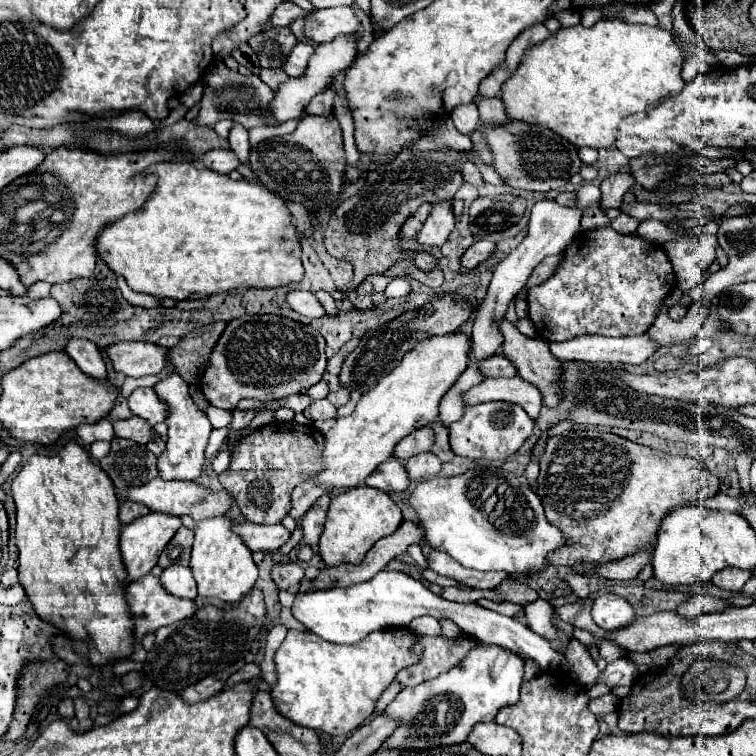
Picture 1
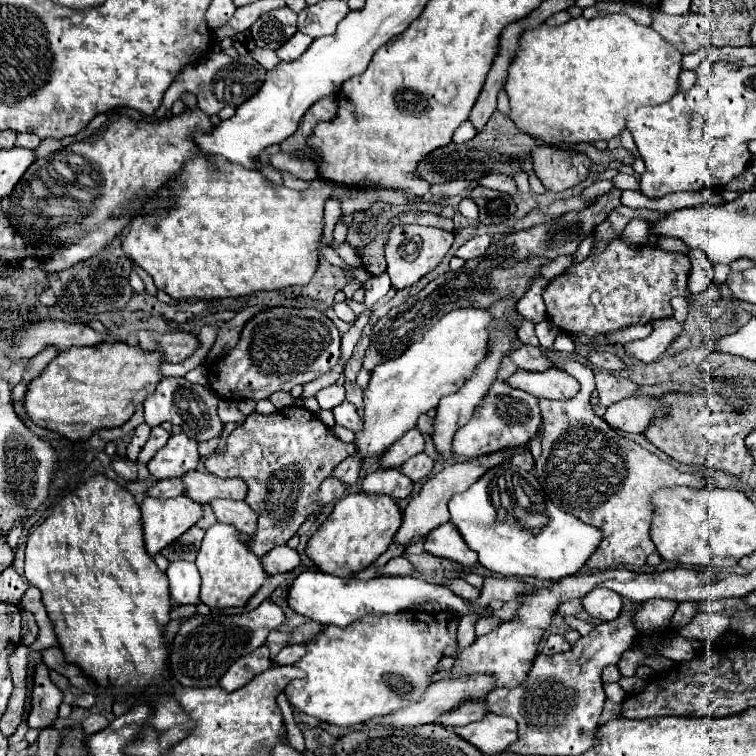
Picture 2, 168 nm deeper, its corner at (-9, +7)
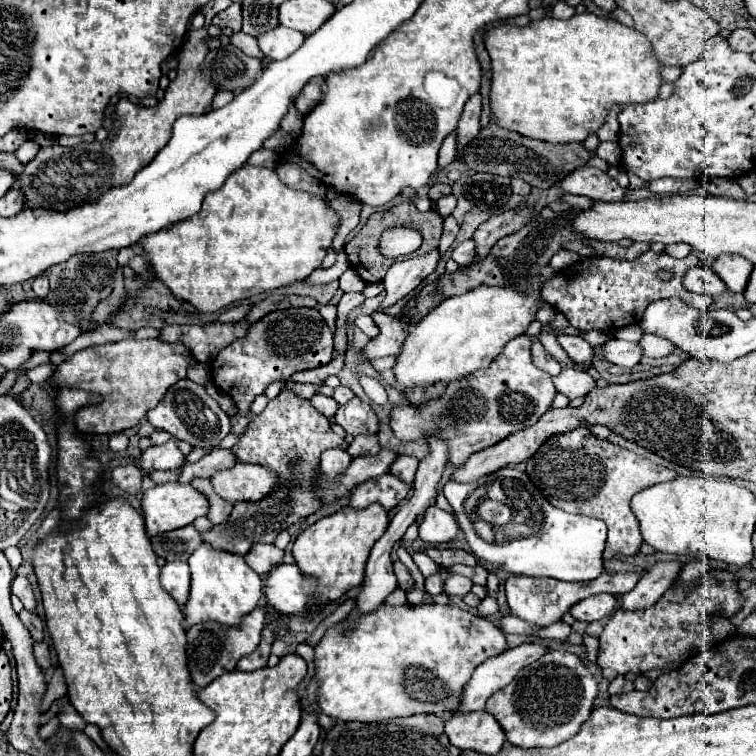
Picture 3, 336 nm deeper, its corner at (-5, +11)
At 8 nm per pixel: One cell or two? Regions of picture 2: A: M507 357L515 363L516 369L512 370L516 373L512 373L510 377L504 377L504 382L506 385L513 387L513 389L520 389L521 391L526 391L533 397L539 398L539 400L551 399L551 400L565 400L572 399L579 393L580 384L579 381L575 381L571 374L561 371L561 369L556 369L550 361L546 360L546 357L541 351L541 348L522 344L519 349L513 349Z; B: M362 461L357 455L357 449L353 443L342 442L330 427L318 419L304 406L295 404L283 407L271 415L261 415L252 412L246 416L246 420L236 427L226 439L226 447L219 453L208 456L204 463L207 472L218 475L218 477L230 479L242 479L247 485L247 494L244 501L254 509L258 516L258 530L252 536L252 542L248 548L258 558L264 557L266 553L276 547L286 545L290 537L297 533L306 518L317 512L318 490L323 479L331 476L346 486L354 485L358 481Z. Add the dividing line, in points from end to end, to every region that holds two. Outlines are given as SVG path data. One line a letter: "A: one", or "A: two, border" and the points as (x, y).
A: two, border (552, 366), (544, 370), (534, 371), (521, 368), (516, 369)
B: two, border (356, 454), (351, 454), (344, 458), (330, 472), (331, 475)

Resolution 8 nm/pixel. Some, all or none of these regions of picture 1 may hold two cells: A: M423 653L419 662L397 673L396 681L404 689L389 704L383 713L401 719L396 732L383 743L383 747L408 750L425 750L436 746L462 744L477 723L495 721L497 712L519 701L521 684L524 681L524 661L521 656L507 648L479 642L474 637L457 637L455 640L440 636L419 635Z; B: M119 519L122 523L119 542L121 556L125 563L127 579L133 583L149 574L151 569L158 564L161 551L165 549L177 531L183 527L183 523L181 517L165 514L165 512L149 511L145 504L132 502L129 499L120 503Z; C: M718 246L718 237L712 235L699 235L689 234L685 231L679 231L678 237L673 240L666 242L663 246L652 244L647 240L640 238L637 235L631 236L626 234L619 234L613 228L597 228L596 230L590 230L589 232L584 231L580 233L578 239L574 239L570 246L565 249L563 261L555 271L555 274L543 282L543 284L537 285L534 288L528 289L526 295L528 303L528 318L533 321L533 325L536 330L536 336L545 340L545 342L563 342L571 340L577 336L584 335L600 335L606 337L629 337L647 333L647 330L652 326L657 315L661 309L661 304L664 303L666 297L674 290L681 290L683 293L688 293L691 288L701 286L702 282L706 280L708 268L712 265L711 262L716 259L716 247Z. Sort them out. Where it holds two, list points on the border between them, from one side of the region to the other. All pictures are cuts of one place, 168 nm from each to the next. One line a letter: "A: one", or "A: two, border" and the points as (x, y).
A: two, border (482, 643), (475, 645), (458, 663), (448, 670), (415, 685), (404, 687)
B: two, border (149, 511), (135, 519), (122, 525)
C: two, border (662, 246), (671, 262), (676, 287)

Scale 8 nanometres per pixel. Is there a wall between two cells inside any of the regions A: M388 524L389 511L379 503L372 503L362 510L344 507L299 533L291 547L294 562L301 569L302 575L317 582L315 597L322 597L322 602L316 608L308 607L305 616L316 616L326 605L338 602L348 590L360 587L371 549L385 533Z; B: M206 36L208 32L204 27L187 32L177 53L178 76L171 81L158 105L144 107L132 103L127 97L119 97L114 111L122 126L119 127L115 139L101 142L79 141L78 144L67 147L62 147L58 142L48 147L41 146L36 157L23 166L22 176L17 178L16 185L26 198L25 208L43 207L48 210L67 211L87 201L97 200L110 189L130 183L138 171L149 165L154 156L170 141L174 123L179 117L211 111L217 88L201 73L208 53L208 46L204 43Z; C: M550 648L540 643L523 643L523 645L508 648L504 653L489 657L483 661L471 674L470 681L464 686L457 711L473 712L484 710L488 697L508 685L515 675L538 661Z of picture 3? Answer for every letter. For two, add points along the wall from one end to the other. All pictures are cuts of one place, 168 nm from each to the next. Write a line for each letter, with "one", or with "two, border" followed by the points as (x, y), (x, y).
A: one
B: one
C: one

